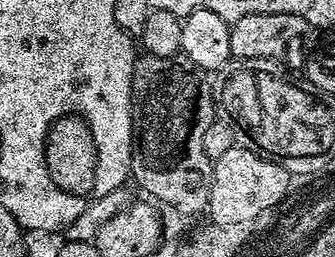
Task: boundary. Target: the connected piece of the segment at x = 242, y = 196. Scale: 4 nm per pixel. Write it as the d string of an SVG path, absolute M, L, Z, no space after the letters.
M233 146L224 156L213 159L214 171L210 185L209 221L216 225L234 224L243 218L253 217L259 210L266 209L271 202L277 202L283 194L291 193L287 185L284 168L271 161L259 162L248 153L248 148Z

